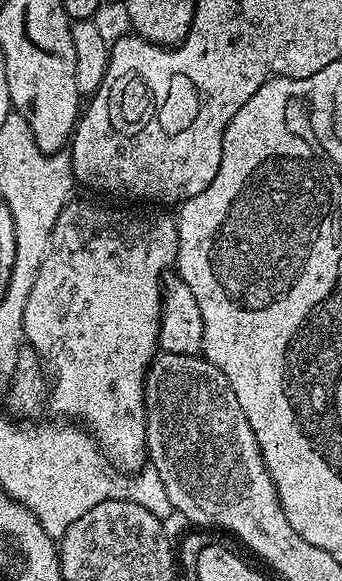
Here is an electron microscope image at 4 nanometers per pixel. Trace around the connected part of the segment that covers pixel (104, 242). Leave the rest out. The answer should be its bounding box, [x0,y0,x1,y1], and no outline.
[24,199,180,473]

